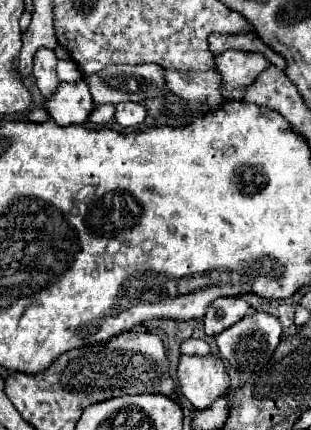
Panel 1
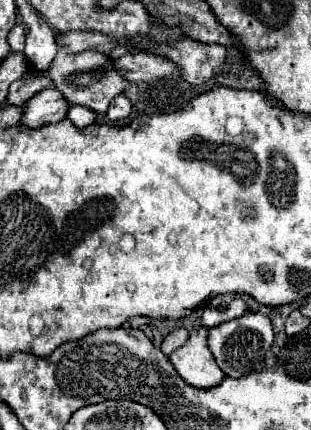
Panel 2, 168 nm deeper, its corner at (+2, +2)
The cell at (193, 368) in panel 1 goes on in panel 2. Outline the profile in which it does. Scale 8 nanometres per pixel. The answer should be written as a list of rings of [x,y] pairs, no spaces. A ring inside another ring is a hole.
[[[202,324],[196,326],[190,330],[188,342],[170,354],[170,362],[176,372],[196,388],[212,388],[224,378],[222,370],[216,368],[212,352],[208,350],[206,332],[208,330],[204,330]]]

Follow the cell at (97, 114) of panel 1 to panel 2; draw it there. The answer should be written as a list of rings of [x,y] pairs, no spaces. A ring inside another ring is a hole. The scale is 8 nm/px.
[[[70,106],[66,118],[76,126],[76,128],[86,128],[90,124],[94,124],[96,114],[92,114],[92,110],[88,108],[80,108],[80,106]]]

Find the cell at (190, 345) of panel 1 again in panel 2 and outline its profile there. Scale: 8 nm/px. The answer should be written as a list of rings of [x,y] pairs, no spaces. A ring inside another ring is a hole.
[[[176,328],[176,330],[172,330],[164,340],[162,340],[162,352],[168,356],[170,352],[174,352],[176,348],[180,348],[180,346],[184,346],[186,344],[186,340],[188,340],[188,330],[184,330],[184,328]]]

